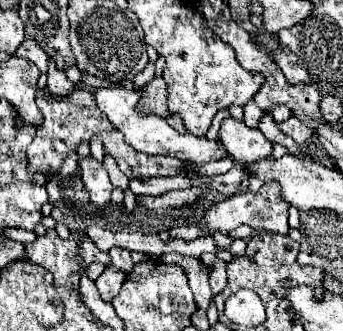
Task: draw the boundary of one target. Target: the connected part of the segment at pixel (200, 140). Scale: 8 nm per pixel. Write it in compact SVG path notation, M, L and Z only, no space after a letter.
M105 87L105 89L95 89L93 95L95 95L95 101L97 101L97 107L125 135L125 143L131 145L137 151L143 151L143 153L149 153L149 155L171 155L171 157L191 161L191 163L197 163L197 165L229 157L229 153L225 151L225 147L219 141L209 141L205 137L195 137L195 135L189 135L189 133L185 133L185 135L177 133L163 117L159 117L155 113L139 113L137 103L143 97L141 91L129 91L129 89L123 89L123 87Z

